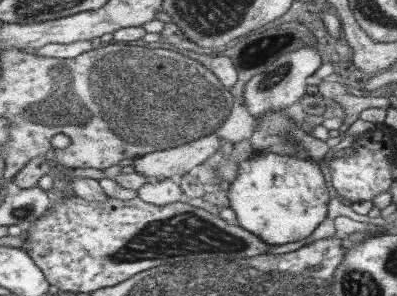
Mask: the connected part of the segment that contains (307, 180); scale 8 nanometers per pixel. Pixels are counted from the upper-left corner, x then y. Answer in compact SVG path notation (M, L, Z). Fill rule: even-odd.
M306 149L295 155L278 153L254 153L245 162L238 164L236 178L226 189L228 206L236 213L238 225L259 236L270 246L298 242L308 238L327 217L328 188L322 170Z

